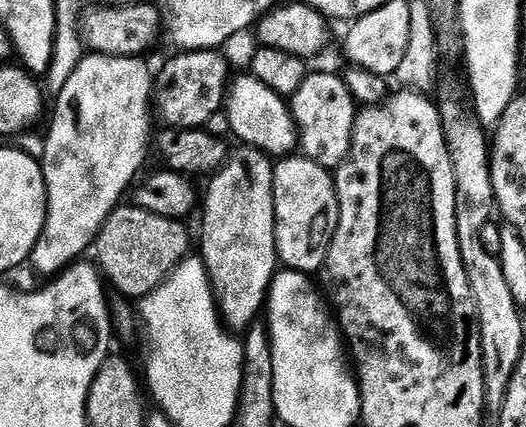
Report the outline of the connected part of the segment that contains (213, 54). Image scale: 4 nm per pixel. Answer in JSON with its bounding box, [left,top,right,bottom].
[154,49,231,129]

